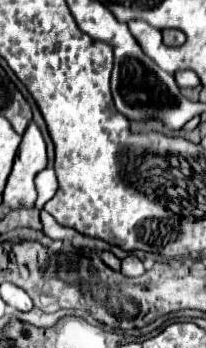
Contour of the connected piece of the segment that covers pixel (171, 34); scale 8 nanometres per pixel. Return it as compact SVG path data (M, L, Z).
M164 29L164 31L162 31L162 41L164 41L166 45L170 45L170 47L182 45L184 39L186 39L186 35L184 35L182 31L178 31L178 29Z

